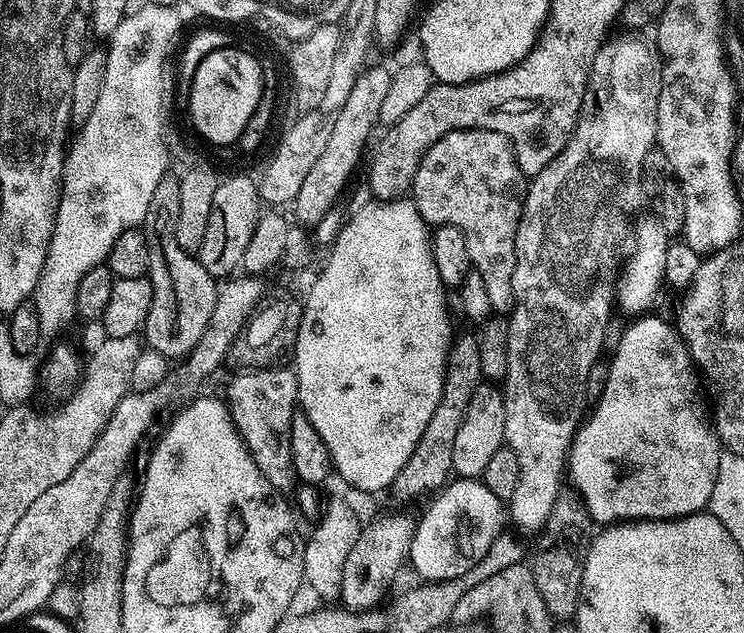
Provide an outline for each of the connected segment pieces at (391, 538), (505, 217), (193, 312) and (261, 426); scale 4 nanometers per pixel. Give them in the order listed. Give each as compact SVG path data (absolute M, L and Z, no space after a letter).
M392 512L389 516L380 516L369 524L367 521L361 527L358 542L354 542L354 550L346 554L346 566L342 566L340 600L343 607L353 610L375 608L389 595L387 592L392 579L399 574L403 564L405 567L408 560L414 533L416 533L416 520L404 512Z
M459 128L434 142L414 174L410 198L430 226L458 226L466 238L470 265L482 278L493 313L508 314L515 304L512 279L516 231L524 209L526 177L518 166L512 140L494 130Z
M166 174L158 182L154 194L150 197L150 206L146 206L146 218L142 225L150 250L147 277L152 281L154 290L154 298L150 302L150 314L146 314L142 336L147 347L158 350L169 358L187 357L194 345L200 341L206 330L206 322L210 322L210 314L214 314L218 287L217 277L211 276L195 255L184 252L182 246L178 246L176 231L179 185L179 179L172 174Z
M277 366L275 368L261 368L259 370L244 370L228 384L228 396L226 403L228 413L232 416L234 426L238 434L244 440L244 445L250 450L258 470L270 482L270 486L275 488L281 494L288 494L297 487L296 471L292 465L292 455L290 454L290 426L292 425L292 416L298 410L298 401L296 399L296 374L291 367Z

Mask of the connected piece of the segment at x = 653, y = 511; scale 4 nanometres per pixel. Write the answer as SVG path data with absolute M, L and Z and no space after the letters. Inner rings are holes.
M606 379L605 390L602 392L601 400L598 401L591 409L590 415L581 423L580 427L576 430L576 436L572 439L572 446L568 450L568 459L566 461L566 472L570 477L572 475L571 485L579 493L581 499L584 500L585 506L588 508L588 515L594 521L597 520L597 525L607 526L617 522L627 522L629 520L676 520L679 516L689 516L695 512L703 512L708 507L710 502L710 494L714 494L714 482L718 478L718 466L720 465L720 457L722 455L722 445L720 437L716 435L715 427L710 426L710 420L704 417L704 404L700 401L701 389L697 388L612 388L612 379Z

